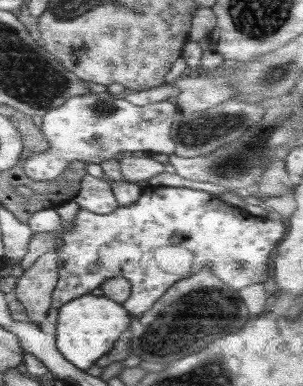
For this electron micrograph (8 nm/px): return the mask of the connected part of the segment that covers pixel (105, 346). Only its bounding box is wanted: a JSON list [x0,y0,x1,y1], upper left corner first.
[55,294,132,370]

